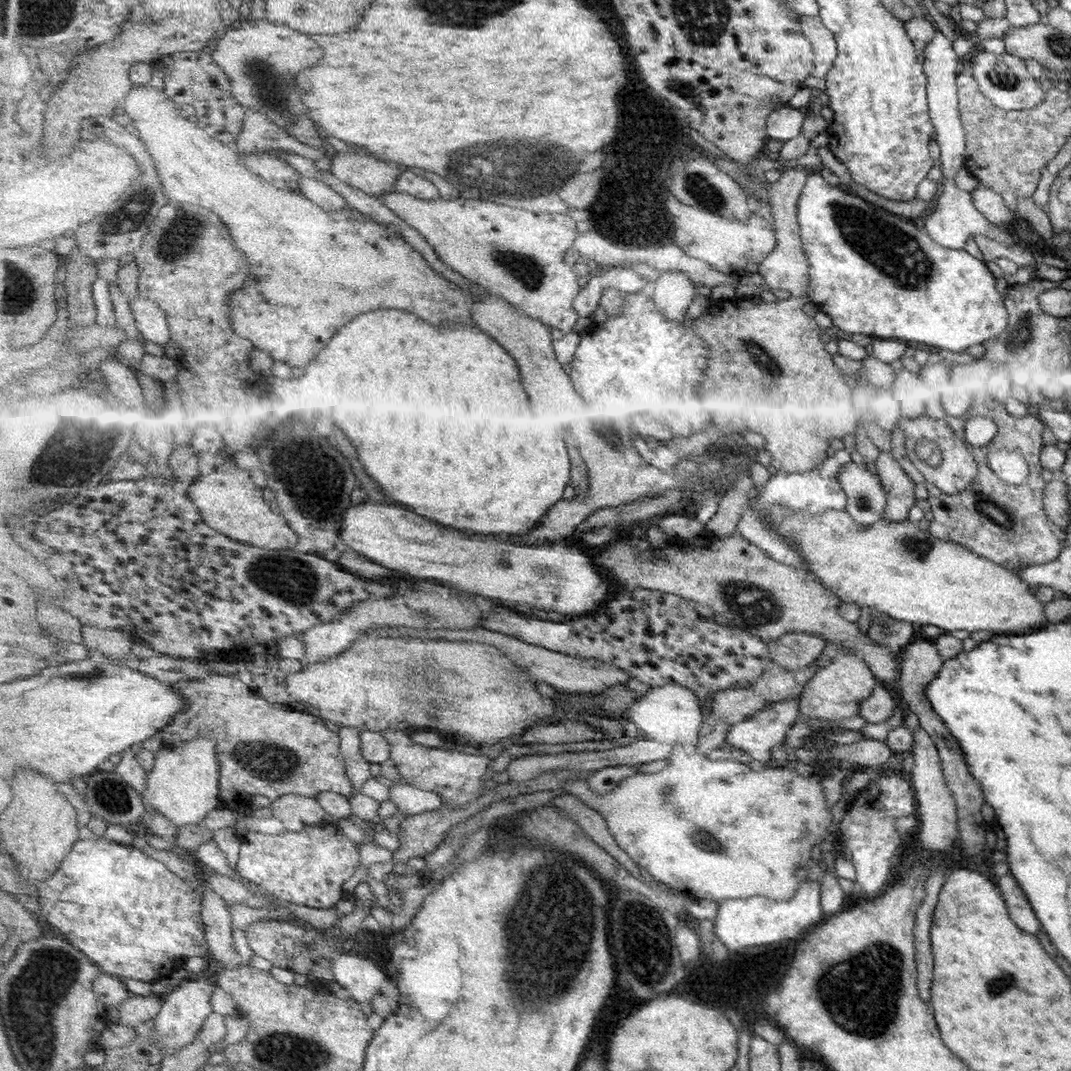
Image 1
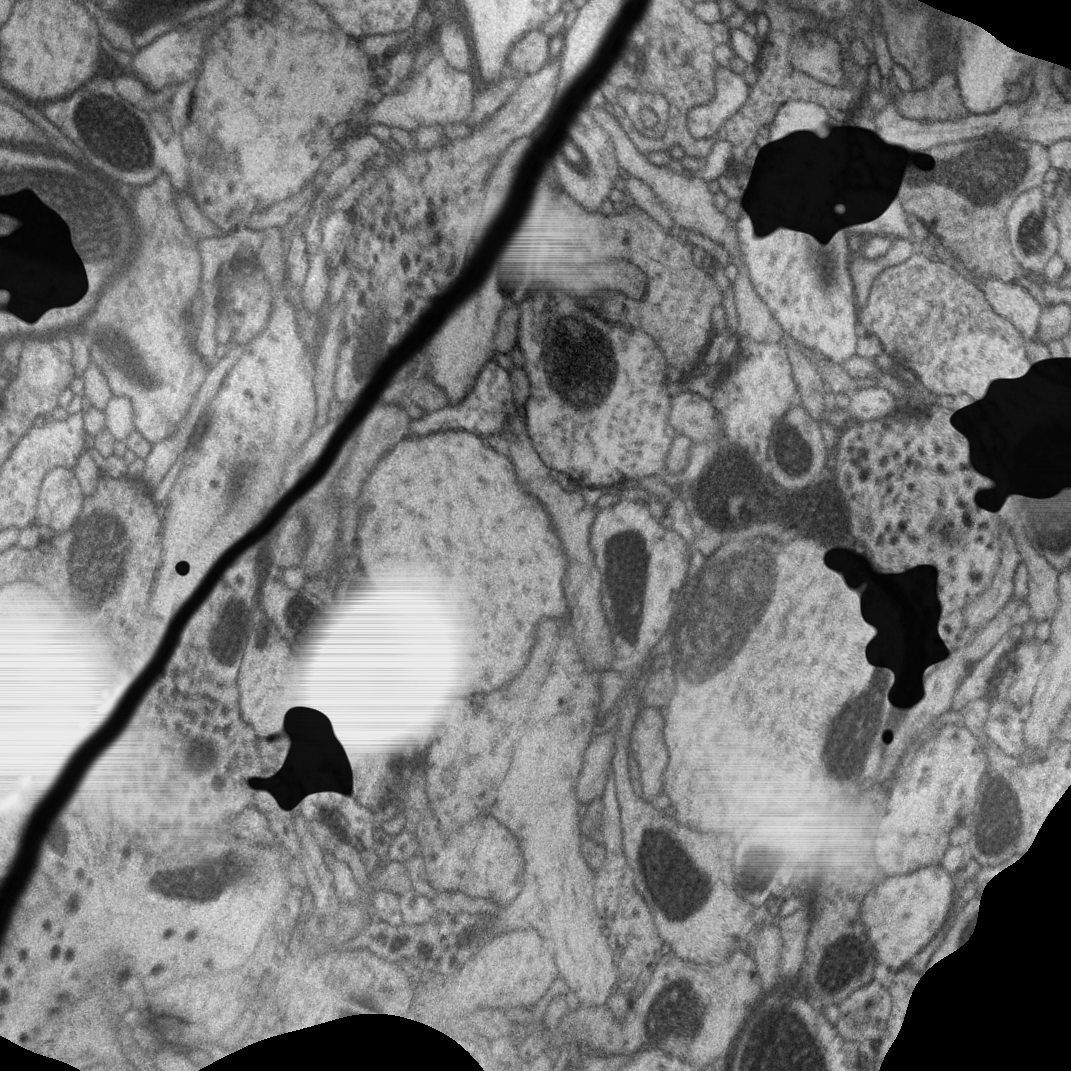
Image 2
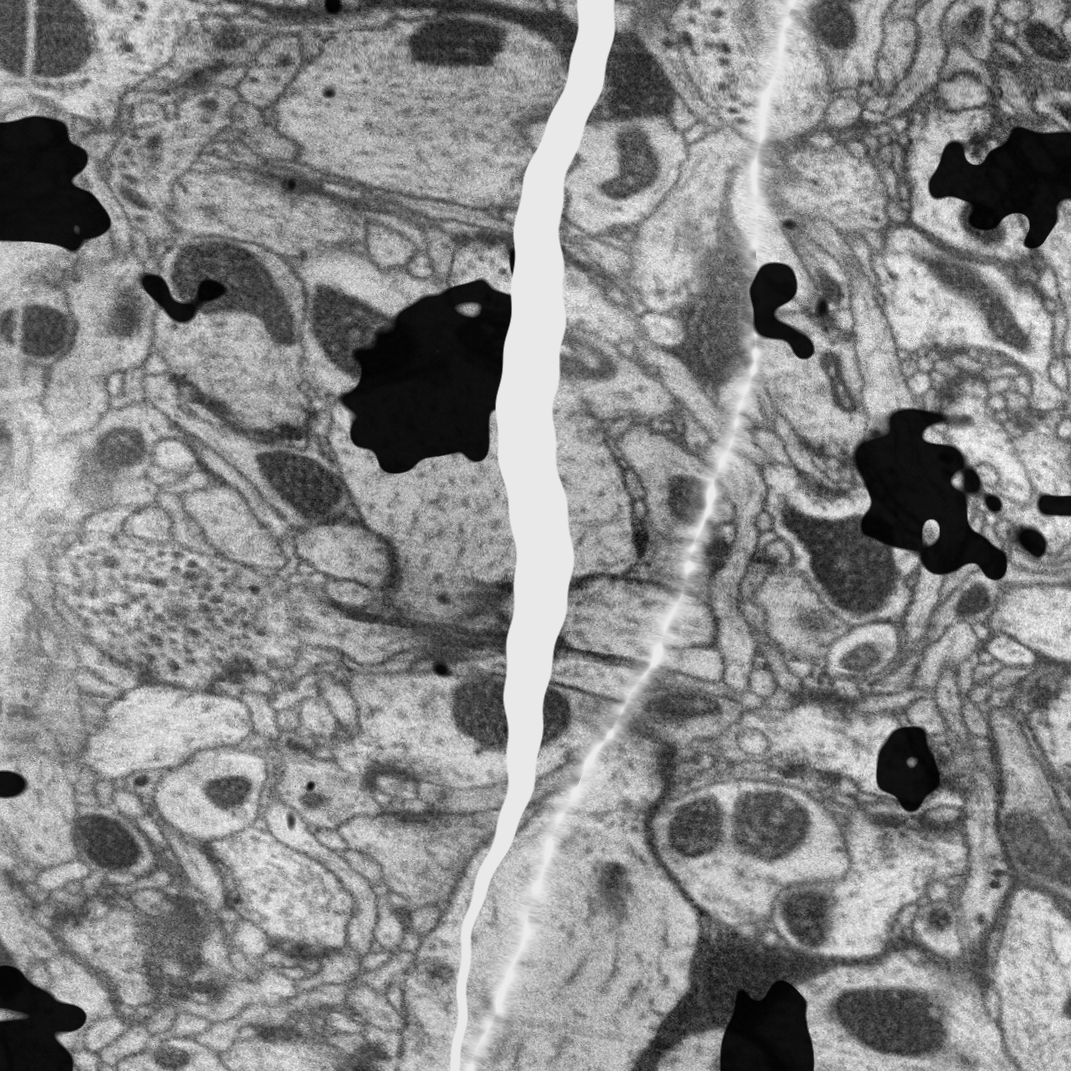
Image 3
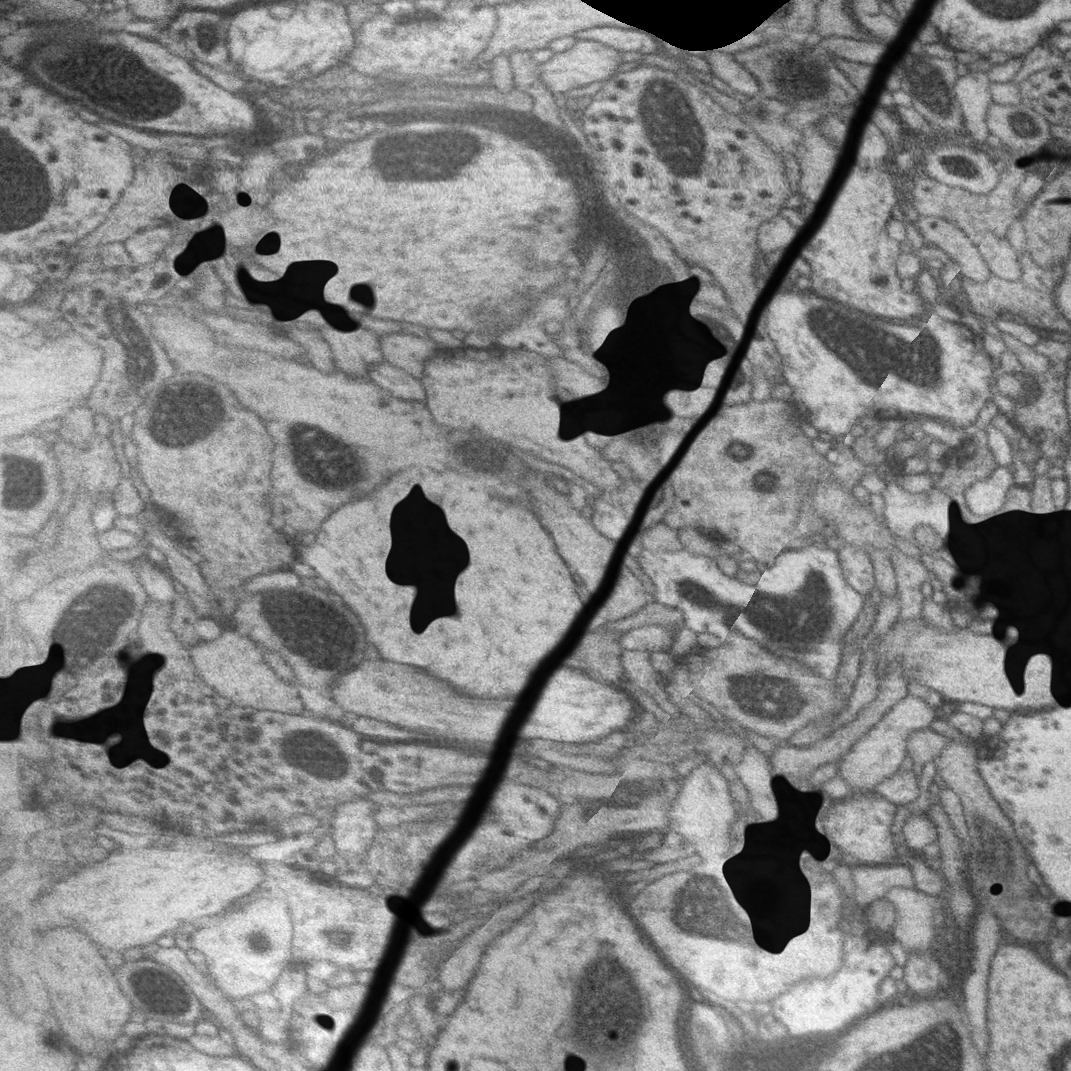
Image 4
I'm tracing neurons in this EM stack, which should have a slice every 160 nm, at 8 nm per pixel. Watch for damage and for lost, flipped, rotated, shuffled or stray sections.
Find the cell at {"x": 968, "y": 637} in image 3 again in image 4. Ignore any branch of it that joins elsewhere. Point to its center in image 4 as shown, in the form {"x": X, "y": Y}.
{"x": 876, "y": 757}

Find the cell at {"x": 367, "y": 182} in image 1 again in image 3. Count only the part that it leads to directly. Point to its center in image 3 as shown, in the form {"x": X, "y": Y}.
{"x": 390, "y": 249}

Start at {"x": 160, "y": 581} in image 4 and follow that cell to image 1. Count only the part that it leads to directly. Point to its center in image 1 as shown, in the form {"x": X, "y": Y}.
{"x": 123, "y": 380}

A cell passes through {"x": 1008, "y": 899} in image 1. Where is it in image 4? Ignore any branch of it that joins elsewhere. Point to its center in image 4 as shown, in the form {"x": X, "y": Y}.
{"x": 1063, "y": 954}

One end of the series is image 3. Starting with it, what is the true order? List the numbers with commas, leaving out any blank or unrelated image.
3, 4, 1, 2

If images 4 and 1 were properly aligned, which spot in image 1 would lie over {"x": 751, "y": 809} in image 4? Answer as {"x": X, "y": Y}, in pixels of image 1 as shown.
{"x": 723, "y": 712}

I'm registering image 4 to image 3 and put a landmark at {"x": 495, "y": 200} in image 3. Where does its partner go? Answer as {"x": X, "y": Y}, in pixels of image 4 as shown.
{"x": 463, "y": 315}

